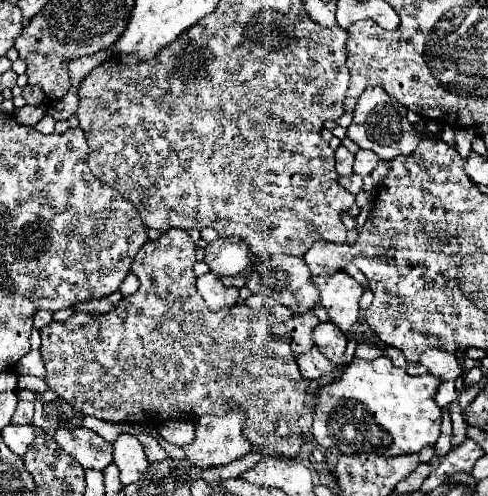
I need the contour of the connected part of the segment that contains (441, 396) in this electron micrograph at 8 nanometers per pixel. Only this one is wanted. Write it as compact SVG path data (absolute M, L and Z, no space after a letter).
M461 377L457 381L443 381L443 383L439 383L437 395L435 395L437 405L439 407L447 407L459 395L459 391L463 389L463 385L465 385L465 381Z

